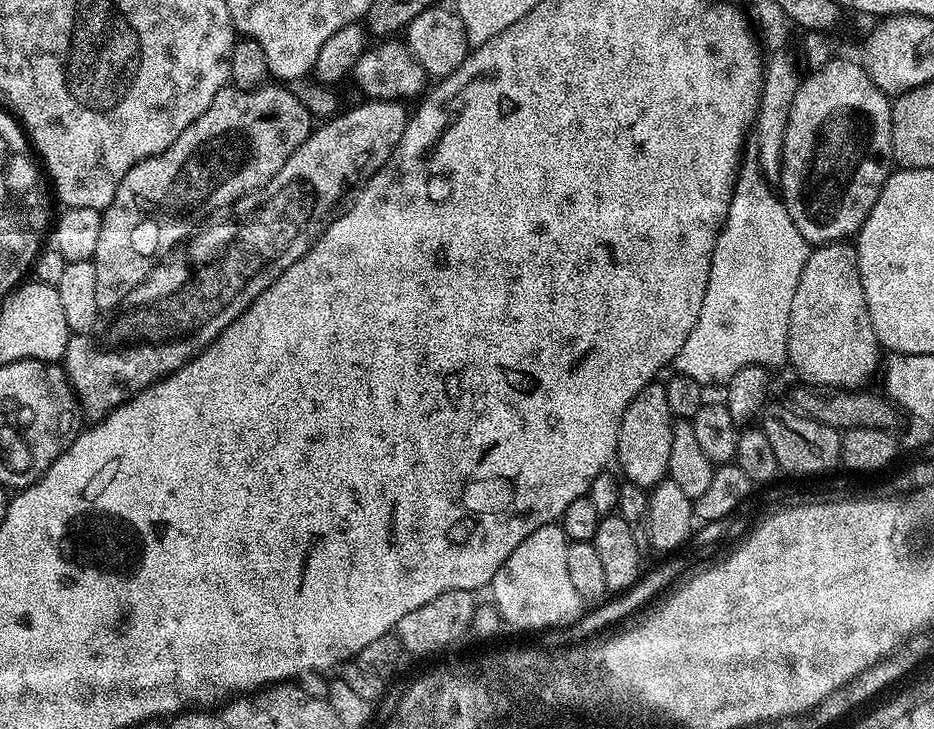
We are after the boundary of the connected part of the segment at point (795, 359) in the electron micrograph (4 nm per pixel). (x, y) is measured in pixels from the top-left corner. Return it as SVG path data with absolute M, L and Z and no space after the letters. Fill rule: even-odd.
M848 242L813 247L790 306L787 363L793 364L809 385L856 390L875 370L880 355L882 349L870 322L855 247Z

